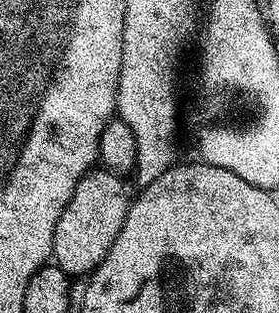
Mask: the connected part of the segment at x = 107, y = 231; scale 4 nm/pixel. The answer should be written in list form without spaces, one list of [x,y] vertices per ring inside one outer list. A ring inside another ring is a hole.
[[[94,168],[75,184],[75,192],[71,192],[71,200],[67,208],[63,208],[63,216],[59,216],[53,233],[51,258],[64,274],[88,276],[97,269],[107,252],[111,252],[111,244],[115,244],[115,236],[119,236],[123,228],[131,201],[121,182],[124,181],[109,169]]]

